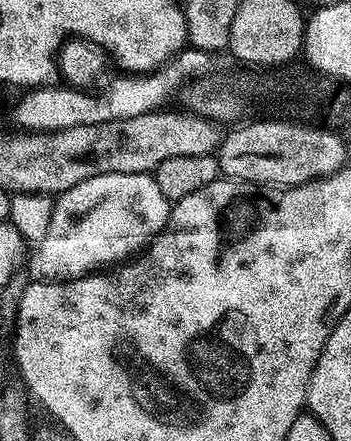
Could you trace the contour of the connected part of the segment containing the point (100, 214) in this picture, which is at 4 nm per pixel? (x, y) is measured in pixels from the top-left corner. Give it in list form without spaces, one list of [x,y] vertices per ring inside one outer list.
[[[106,173],[81,181],[60,194],[51,207],[48,232],[37,243],[32,260],[33,279],[44,282],[70,281],[131,259],[161,234],[170,218],[171,205],[151,173]]]

